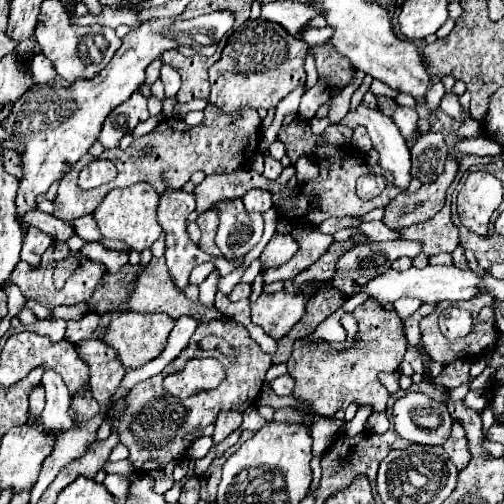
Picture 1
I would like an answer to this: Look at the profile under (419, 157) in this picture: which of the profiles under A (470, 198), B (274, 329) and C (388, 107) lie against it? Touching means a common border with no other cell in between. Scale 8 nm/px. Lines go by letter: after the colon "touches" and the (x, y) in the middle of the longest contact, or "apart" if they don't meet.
A: apart
B: apart
C: apart

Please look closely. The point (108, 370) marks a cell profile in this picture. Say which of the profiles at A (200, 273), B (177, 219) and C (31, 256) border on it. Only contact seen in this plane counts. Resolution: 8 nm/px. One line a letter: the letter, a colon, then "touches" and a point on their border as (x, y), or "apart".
A: apart
B: apart
C: apart

